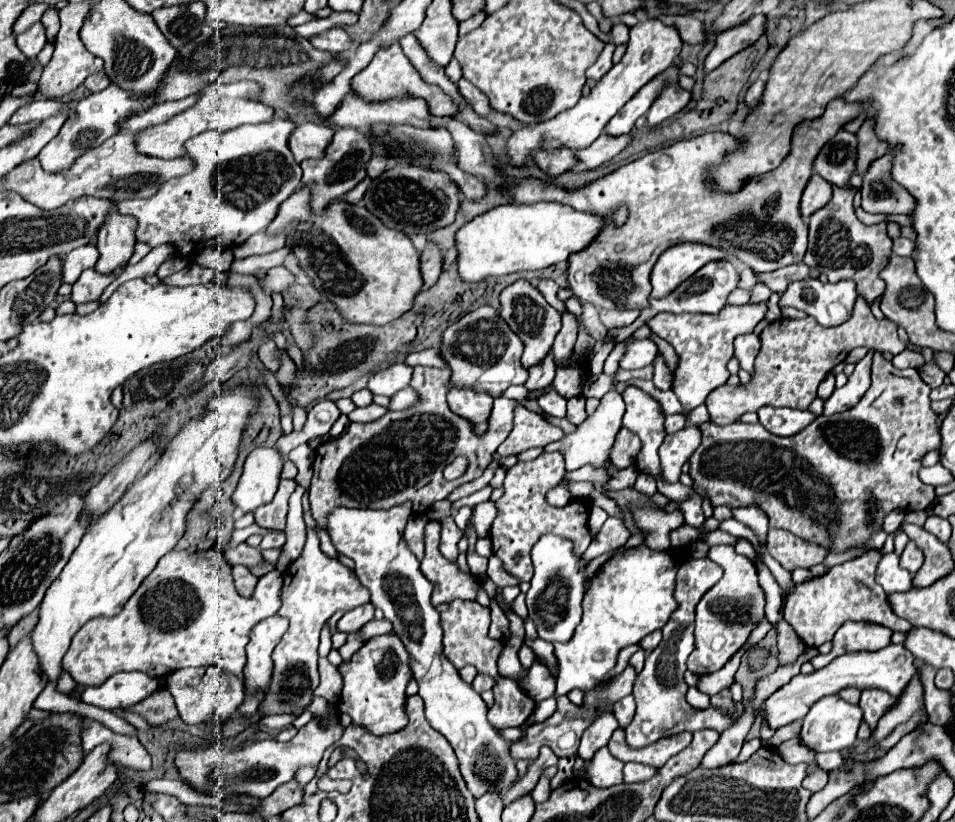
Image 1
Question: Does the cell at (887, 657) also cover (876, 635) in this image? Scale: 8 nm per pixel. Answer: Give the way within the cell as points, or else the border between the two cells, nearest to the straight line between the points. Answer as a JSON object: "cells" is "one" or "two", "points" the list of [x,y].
{"cells":"two","points":[[816,670],[825,668],[830,662],[844,654],[850,652],[877,652],[882,648],[887,648],[891,643]]}

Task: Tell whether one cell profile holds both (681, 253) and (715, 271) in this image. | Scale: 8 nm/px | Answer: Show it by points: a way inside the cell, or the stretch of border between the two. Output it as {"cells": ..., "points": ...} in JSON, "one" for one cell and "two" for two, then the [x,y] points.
{"cells":"two","points":[[651,297],[664,298],[664,296],[668,296],[674,288],[677,288],[684,280],[693,276],[706,264],[713,261],[731,259]]}

